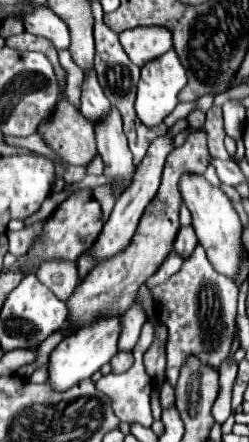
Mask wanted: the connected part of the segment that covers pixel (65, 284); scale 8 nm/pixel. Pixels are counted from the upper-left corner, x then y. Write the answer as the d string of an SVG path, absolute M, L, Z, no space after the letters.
M58 260L52 264L48 262L46 266L42 266L40 272L36 272L36 276L44 286L48 286L64 302L70 298L70 294L80 282L76 262L58 262Z

